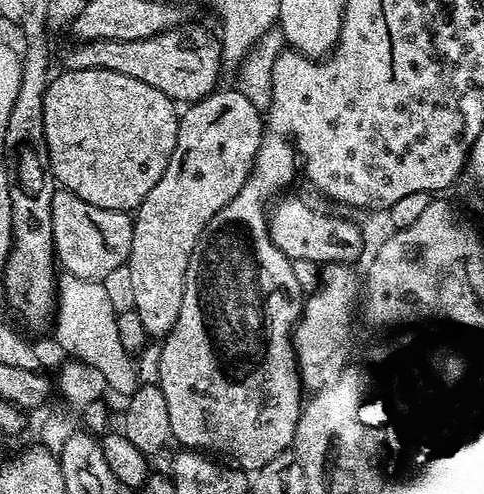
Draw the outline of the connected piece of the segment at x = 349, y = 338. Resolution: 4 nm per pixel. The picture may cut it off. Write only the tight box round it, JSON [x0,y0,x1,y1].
[293,264,359,390]

